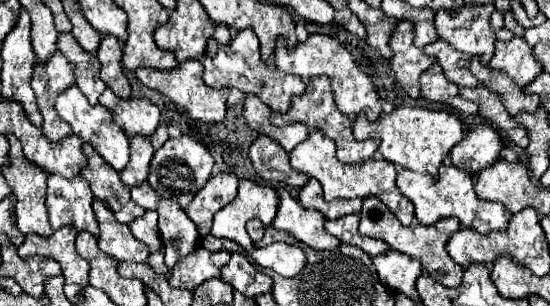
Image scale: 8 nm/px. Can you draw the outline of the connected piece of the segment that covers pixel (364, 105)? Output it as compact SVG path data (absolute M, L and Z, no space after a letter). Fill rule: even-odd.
M310 34L306 42L298 42L294 48L286 46L286 40L280 38L280 42L276 42L274 62L276 62L278 70L284 70L286 74L296 74L304 80L308 80L312 76L326 74L330 78L330 84L332 84L332 90L334 90L334 100L336 100L340 112L344 112L344 114L366 112L372 122L382 114L380 98L376 94L376 88L374 88L370 76L358 68L354 56L334 36Z

